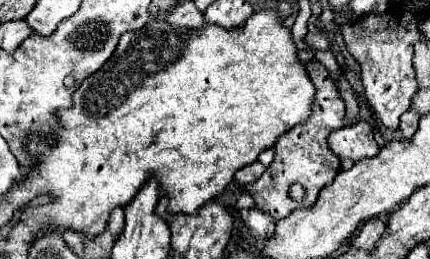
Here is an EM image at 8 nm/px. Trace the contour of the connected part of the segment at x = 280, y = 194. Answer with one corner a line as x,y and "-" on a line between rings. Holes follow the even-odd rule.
308,61
306,69
308,69
312,83
316,85
316,101
314,101
314,109
312,109
310,119
304,125
300,123
300,125
292,127
276,141
276,145
274,145
276,157
272,161
272,167
268,167
256,183
250,183
244,187
254,195
256,207
268,211
276,219
284,219
286,215
290,215
298,207
312,207
312,203
318,199
320,189
326,187
328,183
332,183
336,173
340,171
340,159
328,147
328,135
346,125
344,101
338,97
338,89
336,89
330,73
326,71
326,67
322,63
-
292,183
304,185
306,199
302,203
294,203
288,197
288,187

